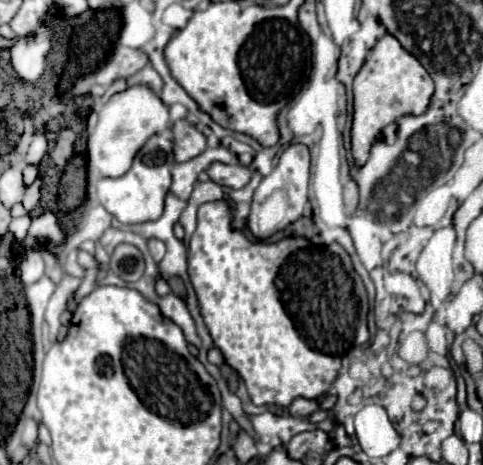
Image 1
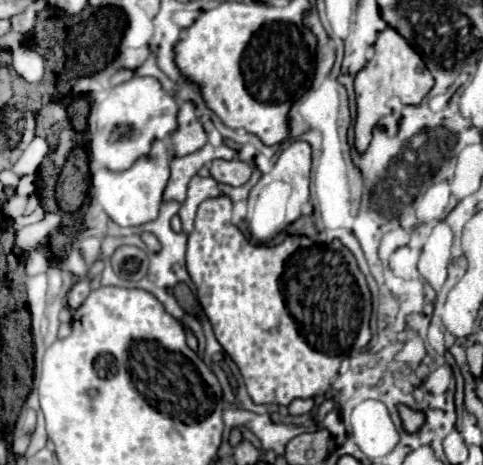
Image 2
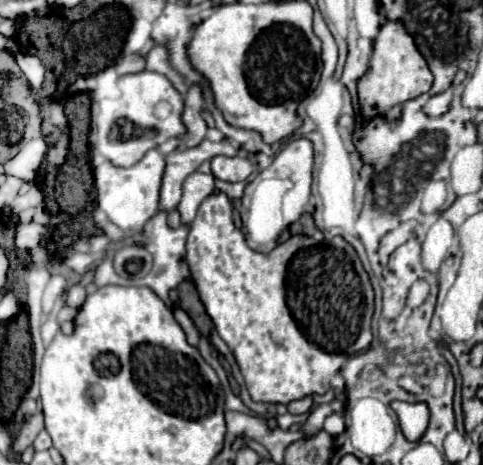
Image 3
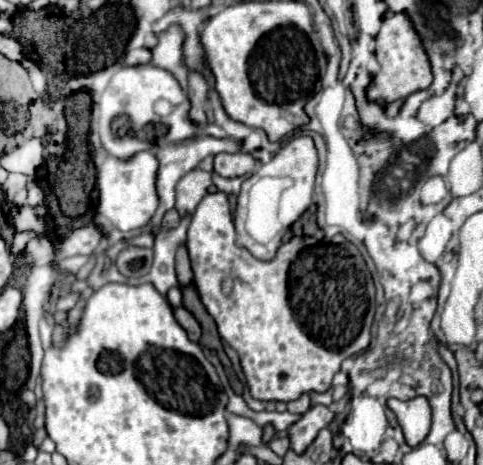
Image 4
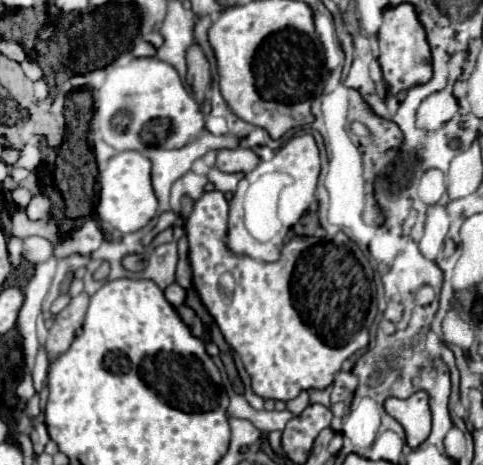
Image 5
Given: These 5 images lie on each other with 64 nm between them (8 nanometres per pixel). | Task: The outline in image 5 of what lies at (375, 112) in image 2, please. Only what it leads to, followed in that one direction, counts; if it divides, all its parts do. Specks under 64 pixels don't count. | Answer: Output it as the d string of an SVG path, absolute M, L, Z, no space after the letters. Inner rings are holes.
M404 2L398 6L388 6L384 10L382 26L378 30L378 44L380 44L380 66L390 94L398 94L408 90L416 84L424 84L432 78L432 56L430 46L426 40L426 32L418 14L412 4Z

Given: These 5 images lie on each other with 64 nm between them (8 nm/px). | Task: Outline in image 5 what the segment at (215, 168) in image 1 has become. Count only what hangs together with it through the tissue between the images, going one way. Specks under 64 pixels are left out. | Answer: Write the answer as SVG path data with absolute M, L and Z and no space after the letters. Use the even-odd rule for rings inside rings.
M224 148L218 152L216 158L216 168L222 172L250 172L252 168L256 168L256 164L260 162L260 158L248 150L248 148Z

